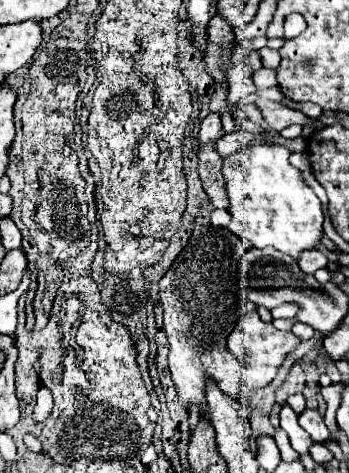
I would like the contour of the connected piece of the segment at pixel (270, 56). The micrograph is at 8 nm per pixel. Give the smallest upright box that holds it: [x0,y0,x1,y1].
[258,47,281,69]

